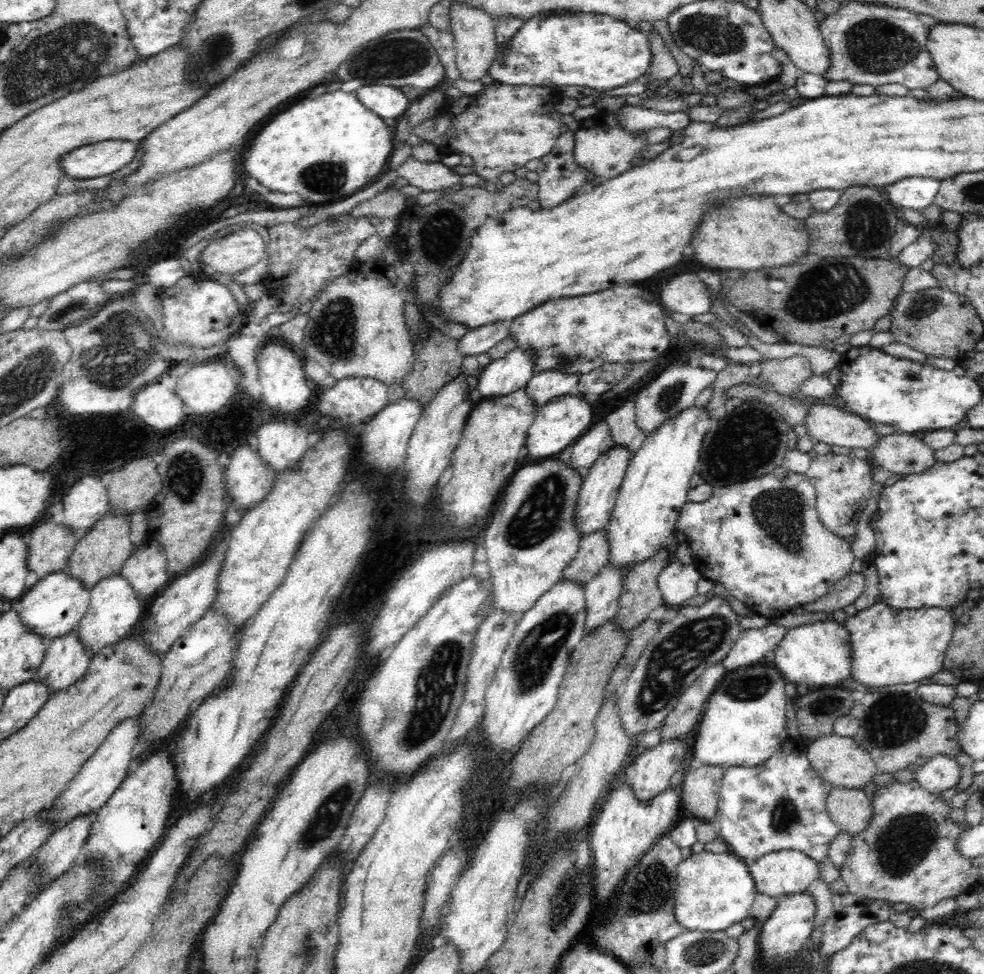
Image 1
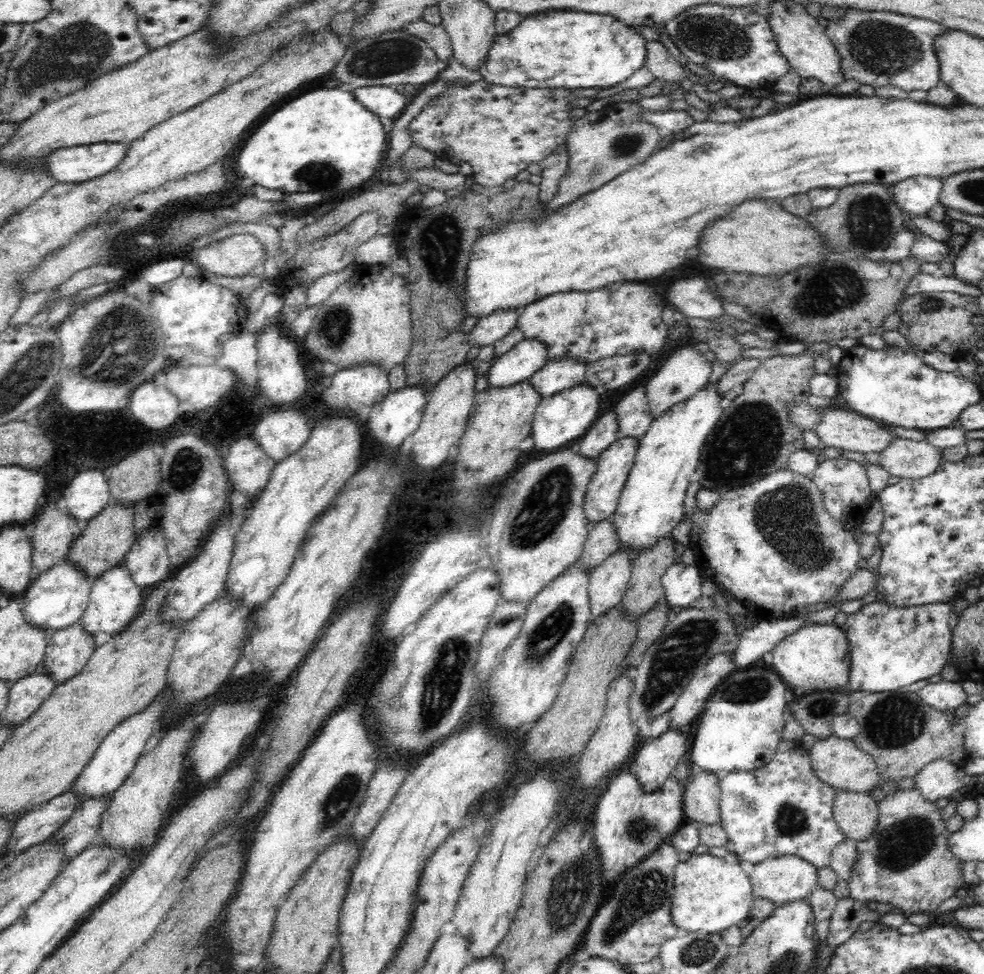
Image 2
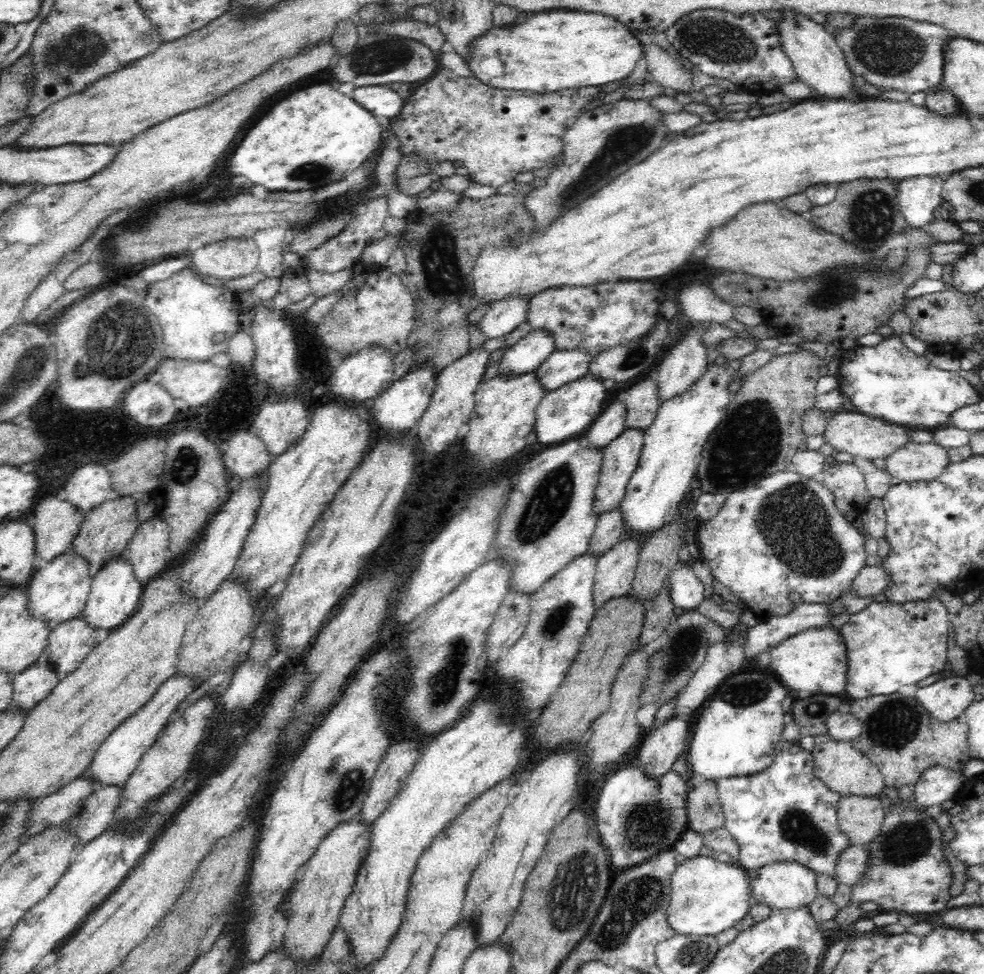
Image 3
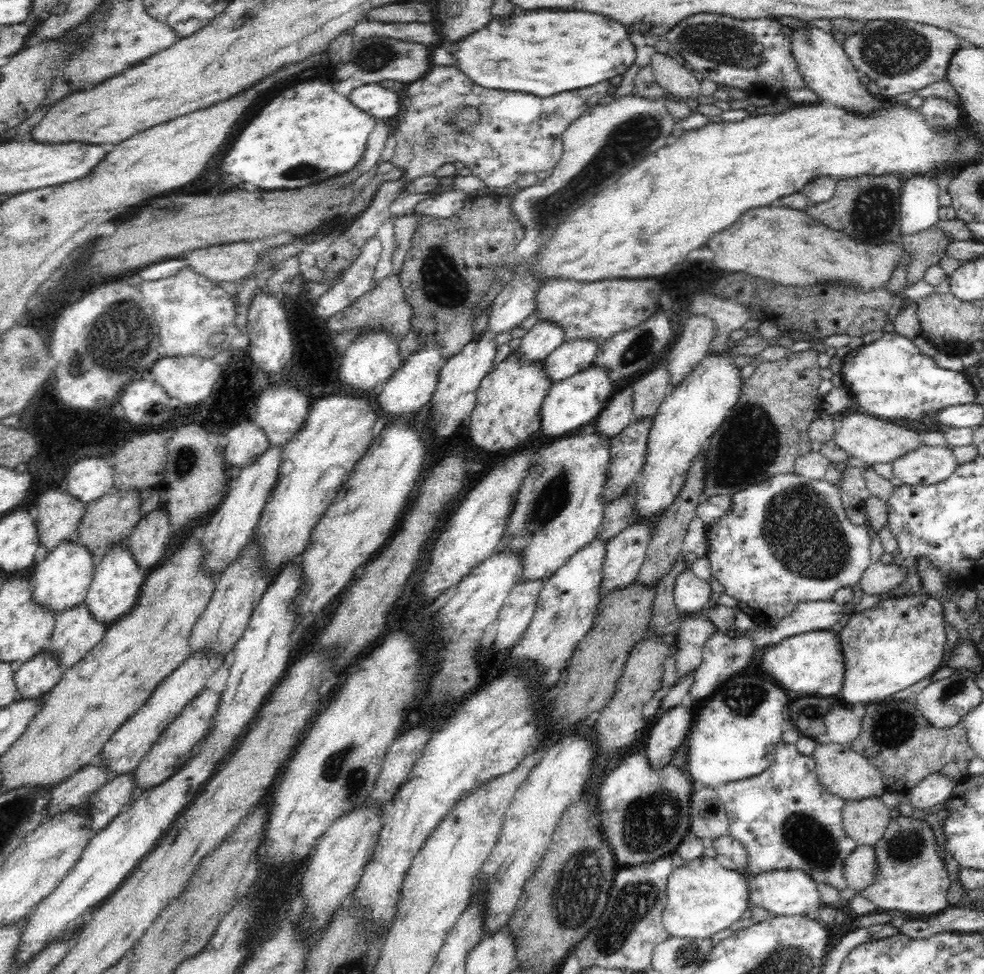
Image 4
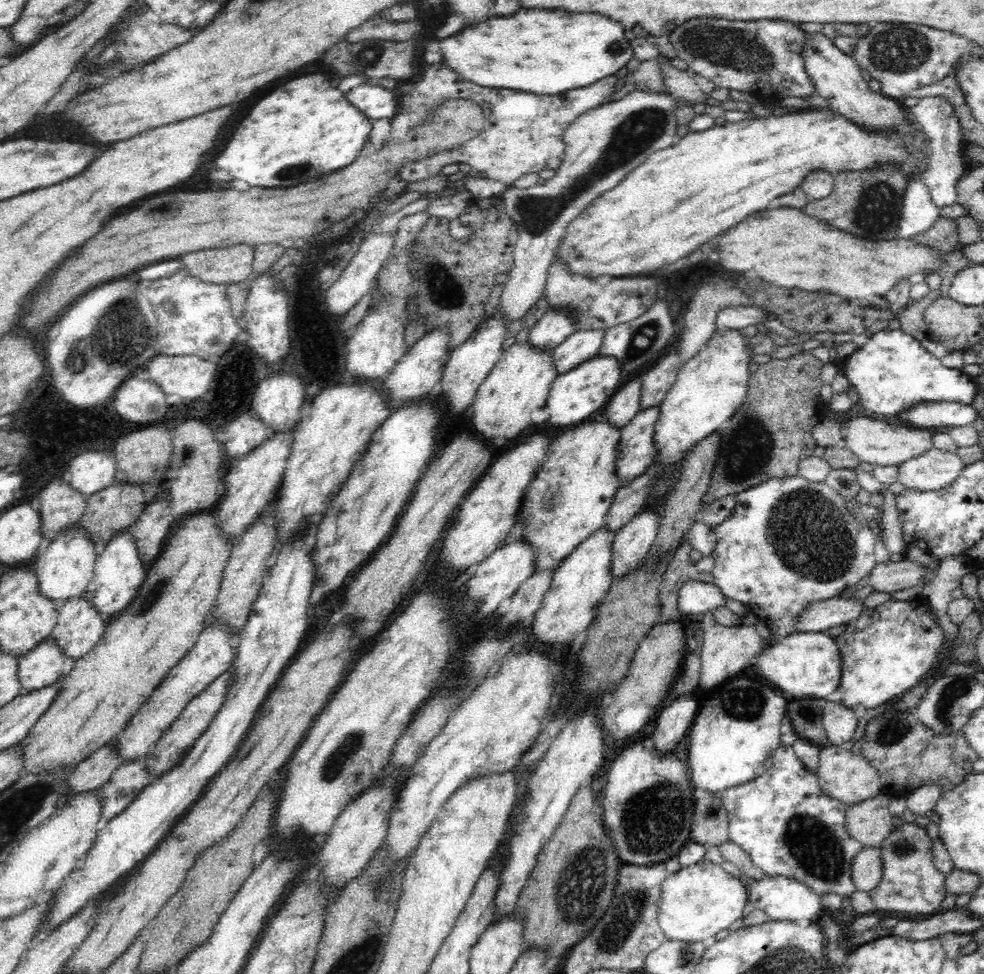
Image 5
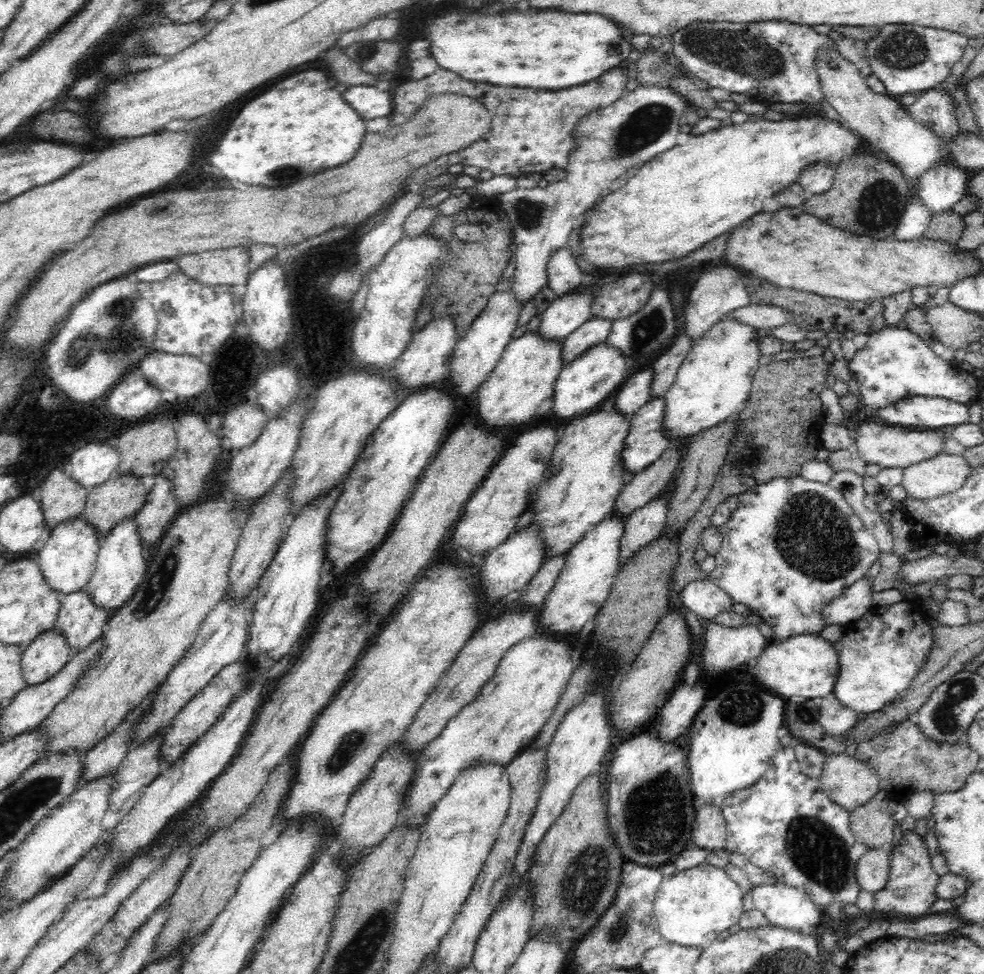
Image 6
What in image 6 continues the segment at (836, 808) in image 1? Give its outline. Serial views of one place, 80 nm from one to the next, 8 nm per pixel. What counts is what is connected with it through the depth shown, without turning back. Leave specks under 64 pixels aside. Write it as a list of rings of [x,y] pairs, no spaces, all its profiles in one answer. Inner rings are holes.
[[[880,790],[870,803],[850,812],[850,829],[854,838],[868,848],[887,848],[894,834],[894,819],[889,814],[886,794]]]

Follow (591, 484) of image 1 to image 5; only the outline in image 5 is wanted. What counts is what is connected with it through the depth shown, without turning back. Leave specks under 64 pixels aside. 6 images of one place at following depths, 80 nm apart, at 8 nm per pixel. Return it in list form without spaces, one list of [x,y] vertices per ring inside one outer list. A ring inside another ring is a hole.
[[[660,405],[640,409],[638,414],[621,428],[616,473],[622,486],[646,472],[655,462],[654,426],[658,422],[658,416]]]

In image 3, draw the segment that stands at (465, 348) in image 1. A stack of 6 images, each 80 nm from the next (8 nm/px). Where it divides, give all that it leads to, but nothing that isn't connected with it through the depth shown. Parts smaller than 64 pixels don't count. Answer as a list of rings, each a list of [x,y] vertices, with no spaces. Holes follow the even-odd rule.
[[[522,296],[504,297],[494,301],[480,320],[478,328],[487,339],[504,338],[527,320],[529,304],[530,299]]]

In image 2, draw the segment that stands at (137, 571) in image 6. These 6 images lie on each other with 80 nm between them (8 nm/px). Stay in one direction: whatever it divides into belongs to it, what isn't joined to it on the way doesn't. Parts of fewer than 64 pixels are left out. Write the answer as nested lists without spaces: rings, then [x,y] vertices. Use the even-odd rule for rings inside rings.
[[[120,564],[109,568],[93,582],[89,603],[80,618],[82,627],[92,636],[99,632],[106,632],[111,636],[117,635],[138,616],[144,595],[144,590],[136,585],[134,579],[130,577],[130,571],[124,565]]]

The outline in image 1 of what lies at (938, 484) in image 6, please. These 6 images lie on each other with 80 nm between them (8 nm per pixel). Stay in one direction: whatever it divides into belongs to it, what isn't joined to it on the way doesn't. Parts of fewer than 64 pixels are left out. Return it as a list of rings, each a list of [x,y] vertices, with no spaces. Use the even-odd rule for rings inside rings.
[[[908,433],[881,436],[870,452],[873,466],[884,468],[898,477],[926,473],[937,462],[935,450]]]

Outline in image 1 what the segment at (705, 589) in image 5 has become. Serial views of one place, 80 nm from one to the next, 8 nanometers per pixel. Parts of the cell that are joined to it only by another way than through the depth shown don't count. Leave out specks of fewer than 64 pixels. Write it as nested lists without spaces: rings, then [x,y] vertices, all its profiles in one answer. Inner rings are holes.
[[[671,560],[658,575],[658,586],[665,604],[670,608],[684,607],[692,596],[698,594],[696,584],[701,577],[696,565]]]

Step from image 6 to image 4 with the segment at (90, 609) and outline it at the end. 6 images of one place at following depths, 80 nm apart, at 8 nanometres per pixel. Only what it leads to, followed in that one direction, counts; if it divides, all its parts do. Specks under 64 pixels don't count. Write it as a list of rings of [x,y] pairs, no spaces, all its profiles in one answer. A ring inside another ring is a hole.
[[[76,605],[55,618],[55,627],[45,648],[59,658],[66,670],[83,660],[102,640],[106,629],[86,605]]]

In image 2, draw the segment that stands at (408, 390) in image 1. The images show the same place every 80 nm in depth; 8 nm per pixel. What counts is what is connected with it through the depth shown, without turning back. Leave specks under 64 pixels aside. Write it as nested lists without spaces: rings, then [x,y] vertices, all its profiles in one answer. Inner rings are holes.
[[[516,182],[511,190],[505,190],[496,195],[483,196],[462,189],[451,193],[449,200],[433,208],[422,209],[417,203],[398,216],[394,237],[398,242],[398,255],[405,257],[410,264],[410,270],[403,276],[412,293],[410,302],[413,323],[413,341],[405,360],[406,385],[422,383],[429,392],[451,368],[466,362],[466,354],[470,350],[467,334],[460,329],[460,323],[465,320],[462,294],[466,288],[466,269],[468,267],[475,243],[480,236],[489,234],[505,223],[510,223],[517,215],[528,217],[540,216],[543,204],[539,200],[539,186],[532,182]]]

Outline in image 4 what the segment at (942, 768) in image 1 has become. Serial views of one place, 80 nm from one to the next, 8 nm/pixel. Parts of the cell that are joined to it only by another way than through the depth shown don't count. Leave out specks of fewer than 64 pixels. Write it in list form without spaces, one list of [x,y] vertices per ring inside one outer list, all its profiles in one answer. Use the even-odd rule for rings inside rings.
[[[934,772],[909,790],[906,801],[914,809],[925,812],[936,810],[950,798],[957,784],[958,782],[952,782],[947,776]]]

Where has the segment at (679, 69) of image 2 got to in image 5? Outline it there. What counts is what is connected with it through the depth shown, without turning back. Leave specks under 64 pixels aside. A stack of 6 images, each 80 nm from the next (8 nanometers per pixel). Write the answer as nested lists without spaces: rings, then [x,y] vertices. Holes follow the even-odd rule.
[[[661,55],[657,58],[660,61],[660,65],[662,65],[662,79],[664,79],[666,93],[685,104],[706,102],[706,98],[709,95],[698,87],[690,70],[682,71],[673,67]]]

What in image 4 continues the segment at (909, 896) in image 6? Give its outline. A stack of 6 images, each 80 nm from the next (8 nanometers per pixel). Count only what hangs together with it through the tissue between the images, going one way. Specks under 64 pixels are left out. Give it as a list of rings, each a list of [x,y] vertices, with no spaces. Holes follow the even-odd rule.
[[[906,816],[890,818],[884,836],[874,844],[876,876],[857,893],[876,905],[876,911],[898,910],[906,914],[936,914],[951,906],[946,899],[950,888],[948,871],[938,857],[933,828],[926,820]]]

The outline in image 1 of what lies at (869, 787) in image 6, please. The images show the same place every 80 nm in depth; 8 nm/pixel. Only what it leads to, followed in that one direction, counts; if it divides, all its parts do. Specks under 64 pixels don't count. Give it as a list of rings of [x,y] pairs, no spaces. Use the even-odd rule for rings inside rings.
[[[820,736],[806,745],[806,754],[812,768],[818,772],[820,778],[838,788],[854,788],[862,790],[868,782],[872,782],[877,766],[866,749],[862,749],[853,738],[844,736]]]

